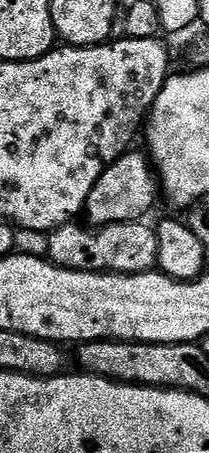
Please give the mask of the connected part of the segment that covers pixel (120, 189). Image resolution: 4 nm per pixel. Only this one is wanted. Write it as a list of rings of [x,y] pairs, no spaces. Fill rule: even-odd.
[[[129,150],[119,156],[97,180],[86,200],[84,217],[92,227],[109,224],[138,223],[142,221],[159,198],[159,186],[148,157],[142,152]]]

